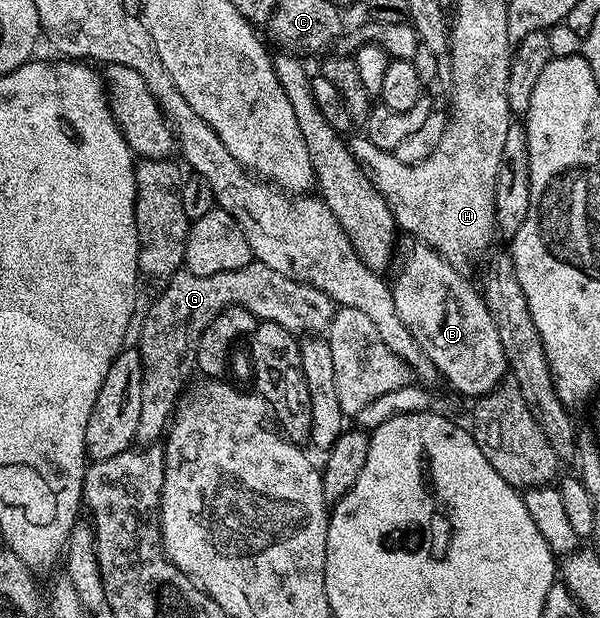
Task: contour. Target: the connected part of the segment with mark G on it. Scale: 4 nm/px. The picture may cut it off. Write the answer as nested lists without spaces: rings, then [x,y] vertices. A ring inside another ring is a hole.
[[[256,261],[231,273],[211,273],[211,277],[199,277],[182,269],[154,299],[157,300],[154,301],[153,308],[150,309],[149,316],[141,327],[141,343],[139,342],[143,365],[143,401],[139,404],[136,442],[141,445],[156,444],[166,434],[173,417],[174,406],[190,382],[189,374],[194,374],[195,371],[193,350],[197,348],[201,334],[209,328],[211,321],[215,321],[218,313],[228,307],[242,307],[257,320],[281,325],[283,329],[294,333],[325,333],[328,332],[335,310],[333,300],[324,295],[318,287],[308,283],[296,283],[291,277],[283,277],[283,273],[275,273],[275,269],[267,269],[267,265]]]

